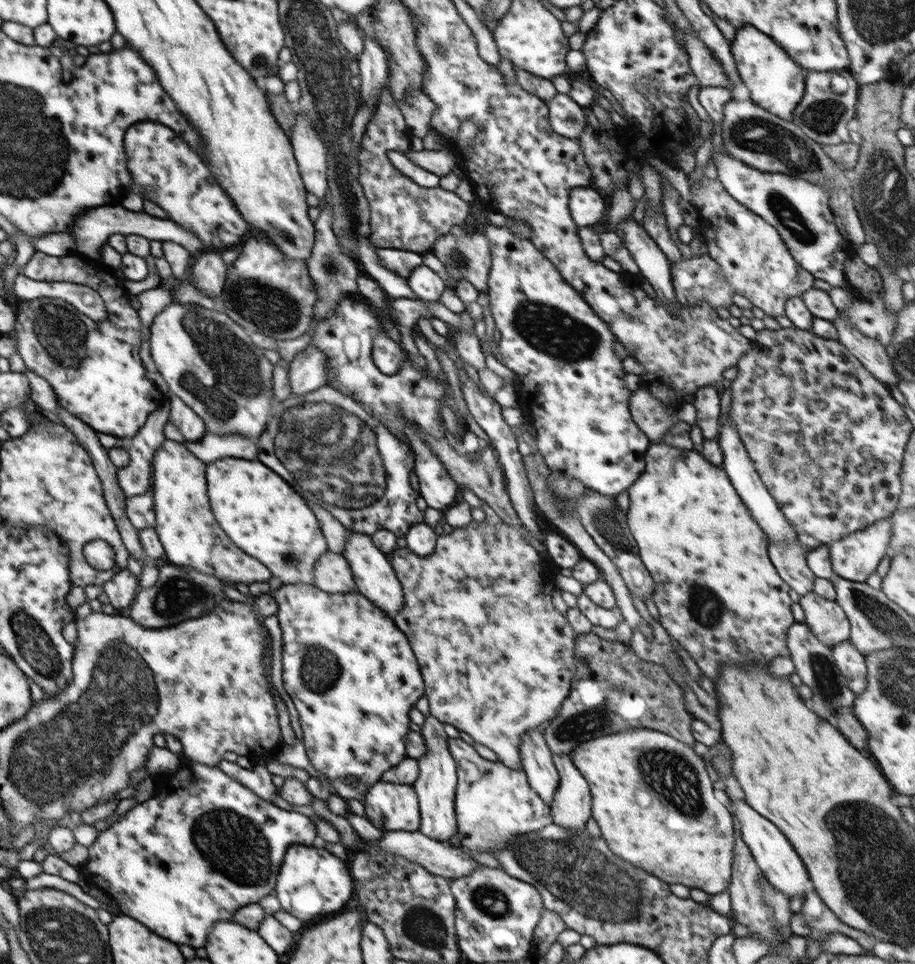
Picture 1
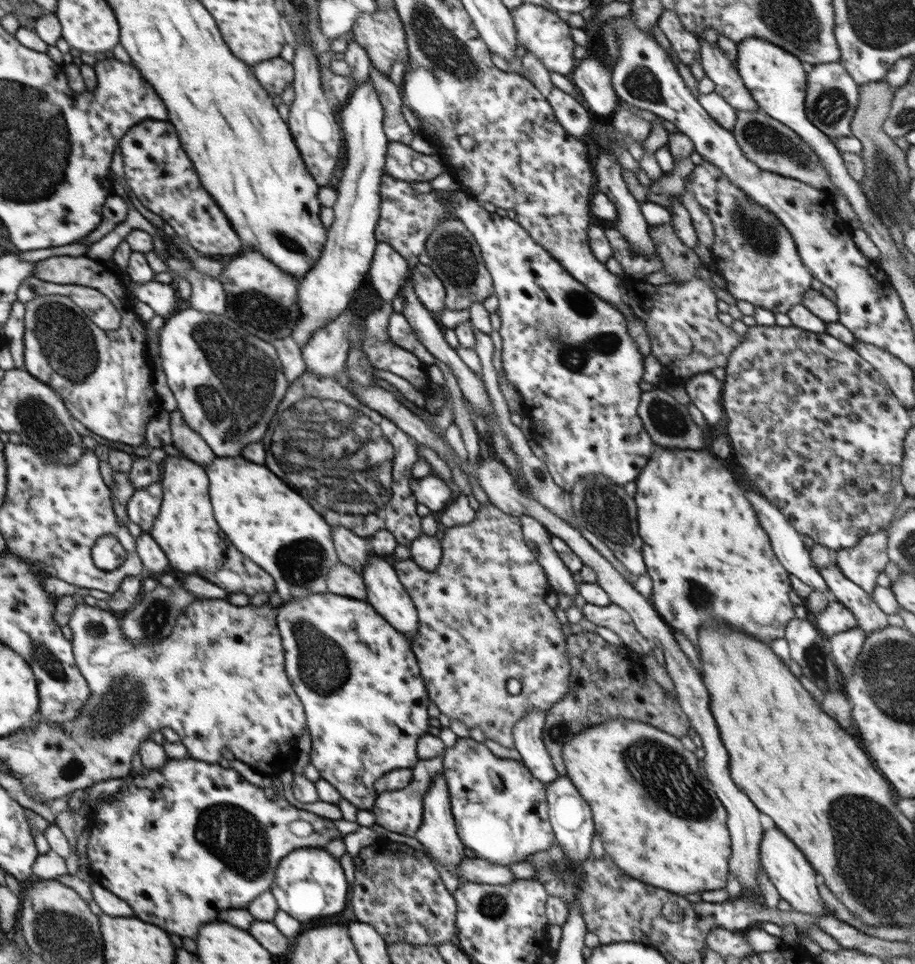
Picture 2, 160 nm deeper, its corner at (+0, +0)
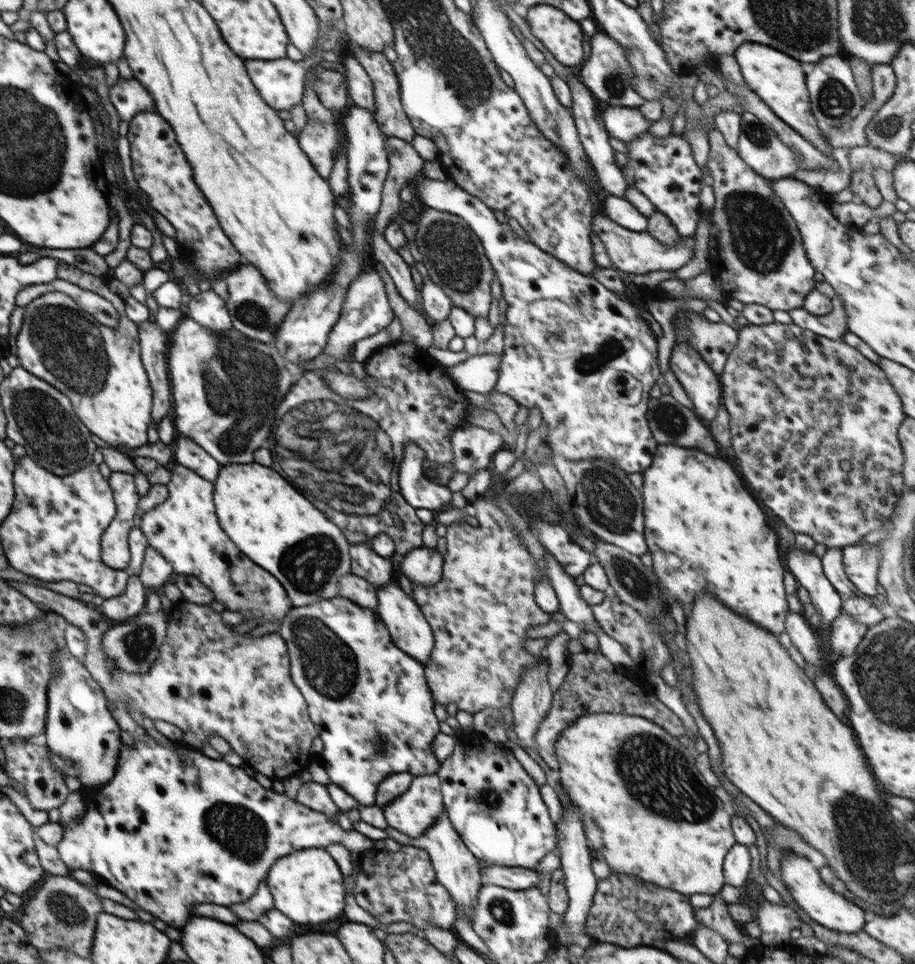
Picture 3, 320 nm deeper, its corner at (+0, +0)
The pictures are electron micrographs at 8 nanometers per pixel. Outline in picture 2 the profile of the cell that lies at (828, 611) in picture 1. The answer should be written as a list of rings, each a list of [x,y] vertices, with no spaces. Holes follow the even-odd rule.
[[[835,599],[828,603],[824,611],[821,610],[818,614],[810,614],[809,619],[826,640],[833,634],[856,628],[858,625],[854,613],[846,608],[842,602]]]

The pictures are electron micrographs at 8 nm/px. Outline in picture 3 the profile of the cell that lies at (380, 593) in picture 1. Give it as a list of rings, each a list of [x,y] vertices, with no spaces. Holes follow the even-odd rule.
[[[394,579],[386,586],[377,587],[377,599],[378,606],[376,611],[381,616],[384,625],[386,625],[393,643],[408,656],[415,658],[423,665],[427,664],[427,662],[430,664],[430,655],[435,643],[434,635],[416,601],[406,594]]]

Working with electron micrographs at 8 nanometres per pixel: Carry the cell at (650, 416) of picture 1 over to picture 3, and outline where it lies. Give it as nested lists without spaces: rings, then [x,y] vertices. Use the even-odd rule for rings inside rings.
[[[670,395],[649,397],[646,420],[658,444],[675,444],[682,448],[702,448],[706,454],[720,452],[709,429],[693,410],[679,404]]]

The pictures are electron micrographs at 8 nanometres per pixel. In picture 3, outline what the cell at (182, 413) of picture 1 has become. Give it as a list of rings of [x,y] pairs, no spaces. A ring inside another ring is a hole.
[[[178,434],[172,451],[178,464],[193,470],[198,476],[210,482],[218,479],[218,470],[222,465],[191,438]]]

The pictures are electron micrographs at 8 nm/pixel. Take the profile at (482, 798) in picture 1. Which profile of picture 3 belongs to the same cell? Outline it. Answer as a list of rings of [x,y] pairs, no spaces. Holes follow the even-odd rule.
[[[464,738],[456,742],[452,754],[441,762],[437,775],[448,819],[476,859],[484,860],[488,866],[536,869],[544,856],[557,847],[555,824],[540,796],[540,786],[503,744],[488,740],[486,744],[473,745]]]

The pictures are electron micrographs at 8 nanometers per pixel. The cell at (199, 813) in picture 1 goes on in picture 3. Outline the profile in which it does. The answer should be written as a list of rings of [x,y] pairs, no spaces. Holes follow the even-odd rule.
[[[148,737],[145,741],[136,739],[132,745],[123,745],[115,775],[105,785],[96,788],[94,792],[84,792],[85,813],[78,822],[68,824],[68,828],[63,830],[64,838],[55,848],[60,854],[60,859],[69,870],[85,870],[96,874],[101,882],[113,889],[121,892],[124,896],[134,902],[139,908],[150,914],[154,914],[156,918],[164,920],[170,926],[184,926],[188,918],[192,918],[192,907],[194,904],[218,904],[222,906],[230,906],[230,904],[246,903],[254,897],[254,892],[258,890],[260,884],[266,880],[268,871],[274,865],[276,860],[282,859],[282,856],[288,856],[295,851],[306,848],[322,848],[326,849],[328,844],[340,843],[350,852],[361,854],[374,847],[374,841],[368,836],[360,834],[356,831],[344,831],[338,822],[334,822],[323,813],[316,812],[298,801],[290,799],[284,793],[274,792],[272,789],[262,787],[255,777],[251,777],[242,767],[232,766],[224,759],[212,759],[204,755],[200,750],[196,751],[191,747],[183,744],[177,746],[164,746],[152,737]]]

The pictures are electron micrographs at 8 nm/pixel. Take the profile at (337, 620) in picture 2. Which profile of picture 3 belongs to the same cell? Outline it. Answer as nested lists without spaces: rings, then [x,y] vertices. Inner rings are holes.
[[[340,596],[330,599],[324,598],[314,604],[308,604],[303,607],[293,606],[284,619],[282,619],[278,631],[280,636],[285,640],[288,649],[293,683],[304,695],[311,721],[314,723],[318,736],[322,739],[324,745],[324,750],[319,755],[318,760],[325,768],[332,783],[344,789],[350,796],[353,796],[360,807],[367,807],[375,804],[378,785],[392,774],[408,772],[411,775],[422,776],[423,774],[434,774],[438,772],[441,762],[433,753],[432,744],[434,737],[440,732],[440,729],[438,729],[438,718],[434,713],[436,702],[427,683],[424,670],[425,666],[415,658],[408,656],[401,648],[398,648],[393,643],[392,637],[377,611],[371,610],[370,608],[362,608],[354,604],[351,600]],[[378,742],[384,745],[383,749],[378,747]]]

